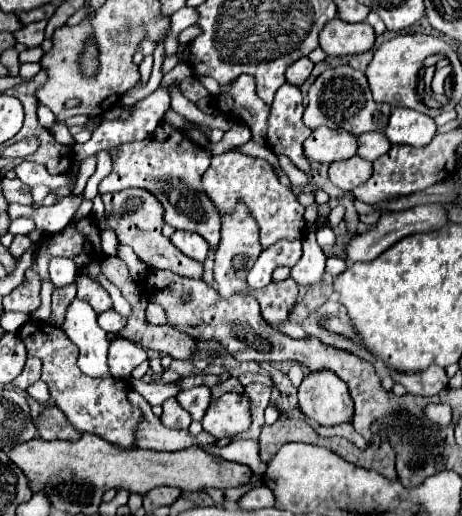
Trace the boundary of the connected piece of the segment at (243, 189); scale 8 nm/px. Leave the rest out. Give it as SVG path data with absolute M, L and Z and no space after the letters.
M227 151L223 153L223 159L213 157L209 171L203 175L203 187L209 199L213 199L213 205L221 215L229 215L237 203L245 203L249 207L253 219L259 225L259 241L263 247L271 247L273 243L281 239L303 239L307 235L307 223L305 223L305 207L299 203L299 193L315 193L319 187L309 181L303 187L287 187L281 183L279 175L275 173L273 165L259 157L249 157L239 151Z

